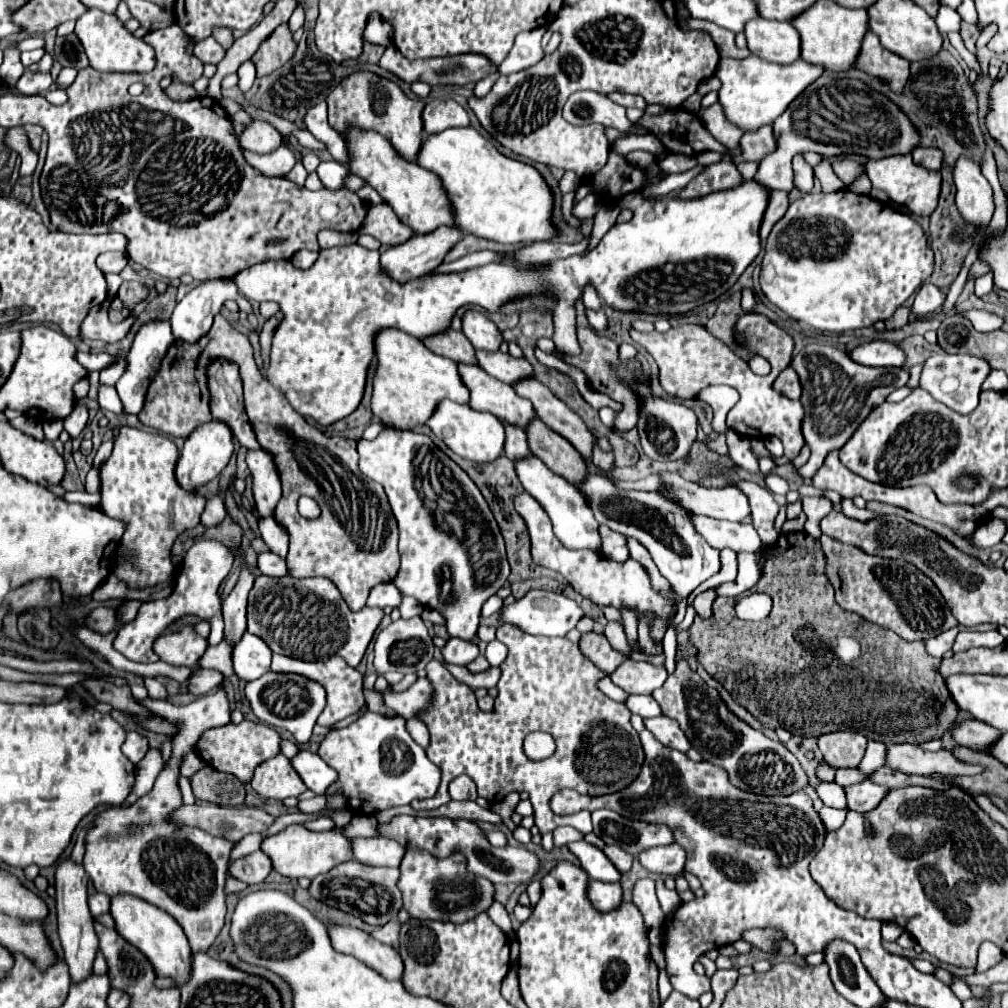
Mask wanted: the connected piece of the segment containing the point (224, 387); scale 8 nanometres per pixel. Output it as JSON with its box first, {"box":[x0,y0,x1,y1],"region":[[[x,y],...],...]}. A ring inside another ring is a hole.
{"box":[207,361,259,449],"region":[[[211,361],[207,367],[207,387],[211,393],[211,415],[231,427],[233,437],[247,449],[259,449],[257,437],[243,407],[243,383],[239,367],[231,361]]]}

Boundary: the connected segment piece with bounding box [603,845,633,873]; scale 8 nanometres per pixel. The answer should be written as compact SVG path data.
M605 845L603 853L611 859L611 863L613 863L621 873L627 873L627 871L631 869L631 861L633 861L633 857L631 857L627 851L619 849L617 845Z

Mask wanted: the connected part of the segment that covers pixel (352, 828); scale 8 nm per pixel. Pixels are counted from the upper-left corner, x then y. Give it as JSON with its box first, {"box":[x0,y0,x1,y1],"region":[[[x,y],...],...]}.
{"box":[345,815,377,837],"region":[[[363,815],[363,817],[353,817],[351,823],[345,829],[345,837],[373,837],[377,827],[377,819],[373,815]]]}

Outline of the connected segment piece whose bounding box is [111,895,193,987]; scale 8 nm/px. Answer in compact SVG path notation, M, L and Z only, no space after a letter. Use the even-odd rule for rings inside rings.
M125 895L125 897L111 899L111 915L117 923L119 935L127 943L135 945L147 957L147 961L151 961L157 977L171 977L175 979L177 987L183 987L183 983L187 983L187 977L191 977L193 951L189 947L189 941L181 925L177 925L169 917L169 913L165 913L163 909L157 909L155 905L147 905L147 901L143 899Z

